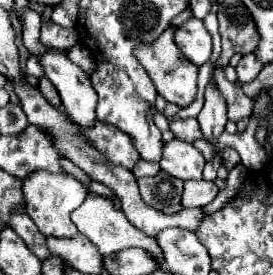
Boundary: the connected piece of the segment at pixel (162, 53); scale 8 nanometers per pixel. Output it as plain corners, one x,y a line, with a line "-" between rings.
169,26
151,46
139,46
135,56
143,64
143,68
147,70
147,74
153,80
157,92
167,102
173,102
173,104
179,104
179,106
189,106
195,100
195,94
197,94
197,70
199,68
193,62
189,62
183,56
183,52
177,48
175,30
177,30
175,26

